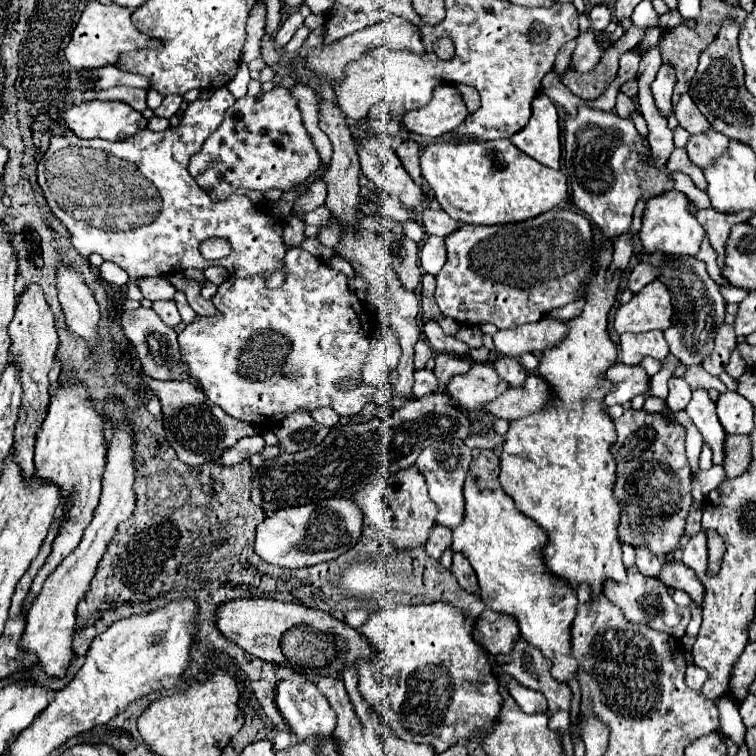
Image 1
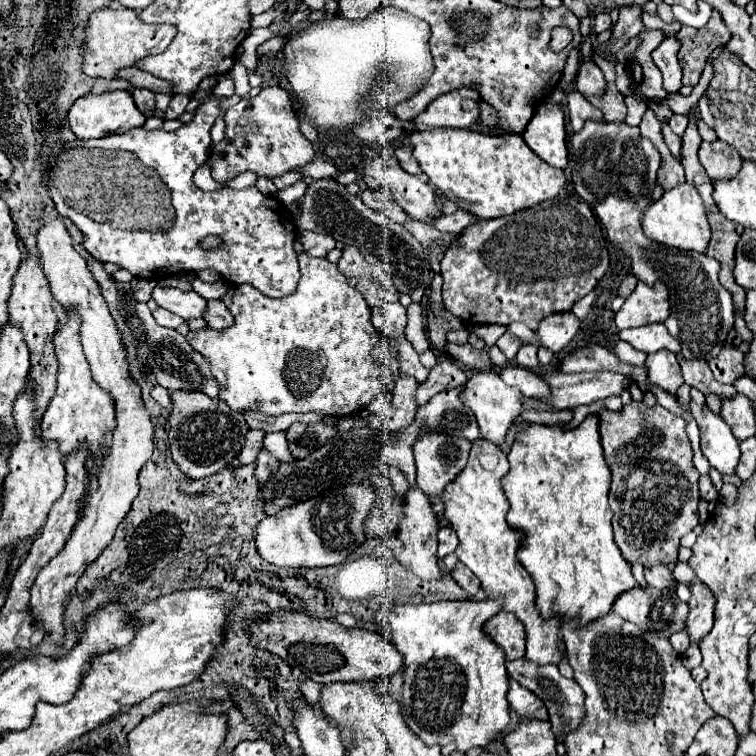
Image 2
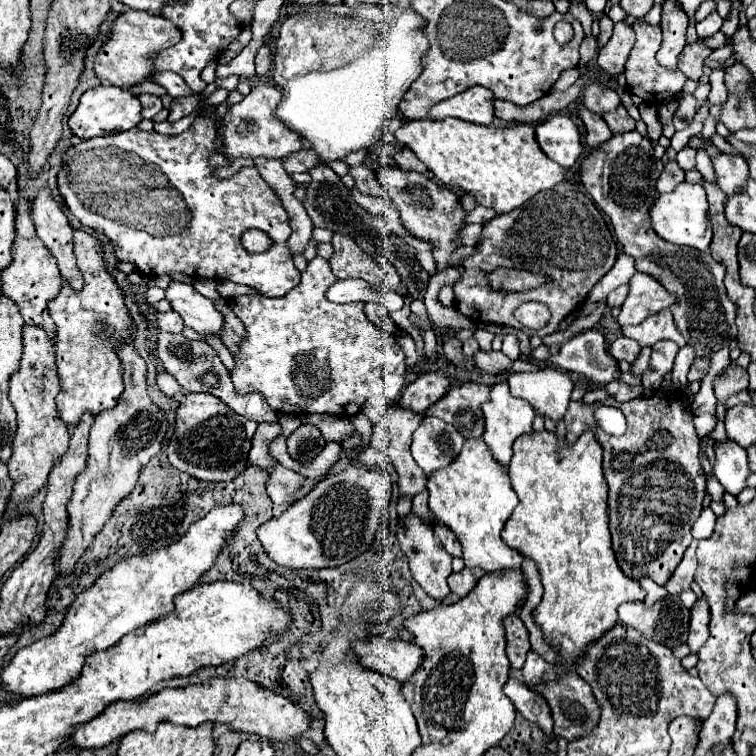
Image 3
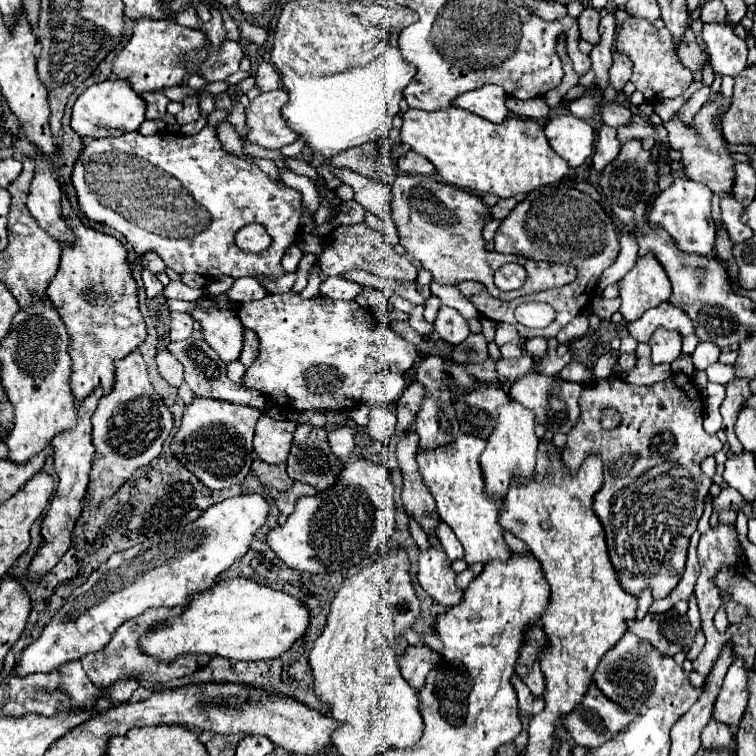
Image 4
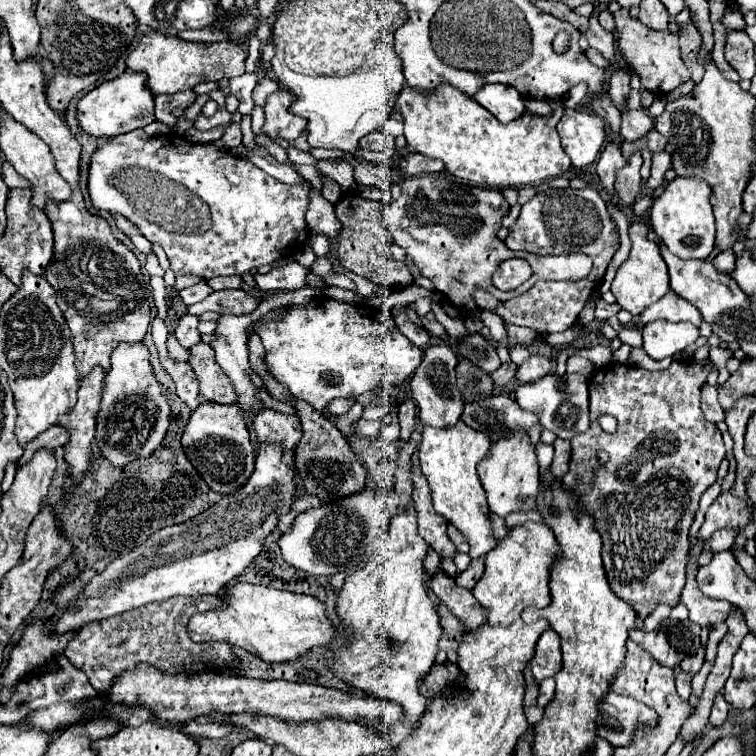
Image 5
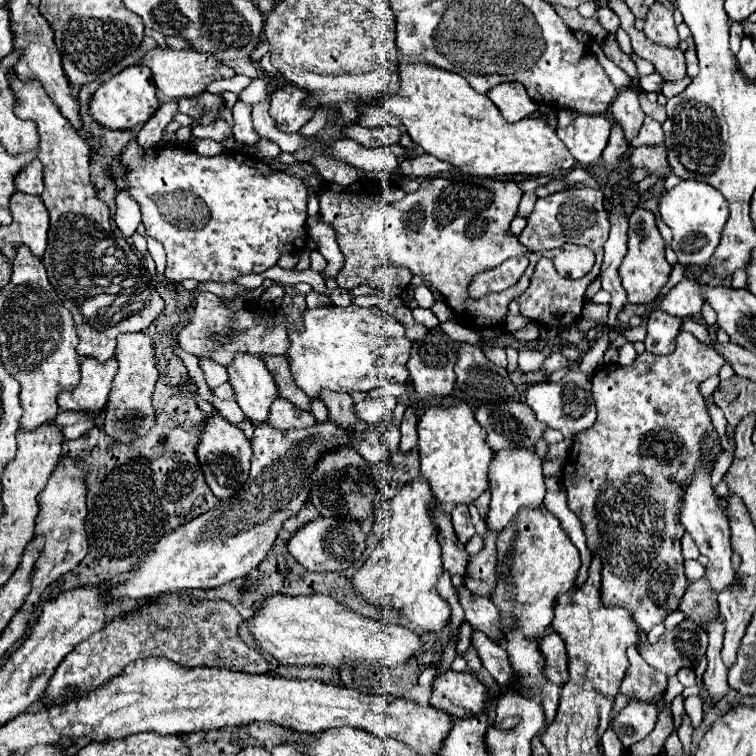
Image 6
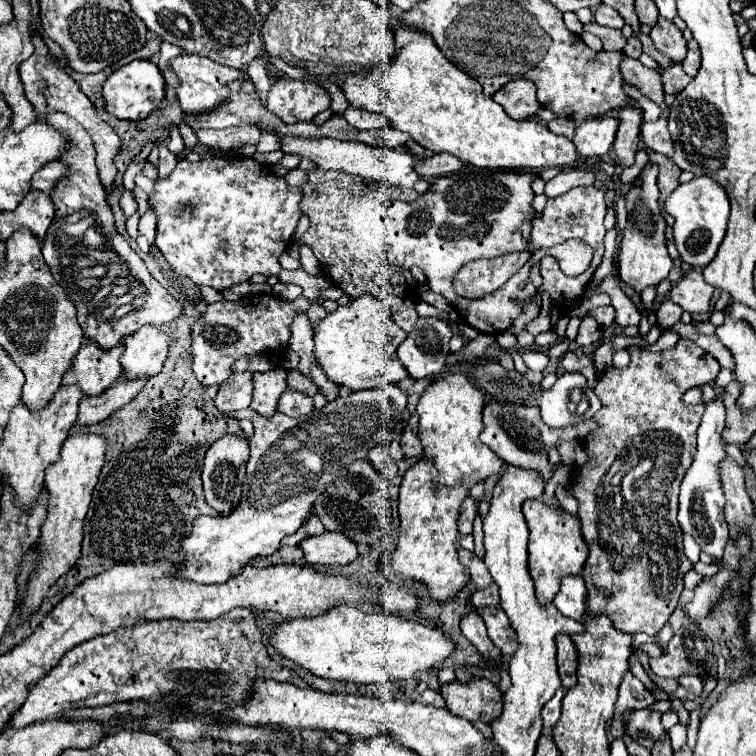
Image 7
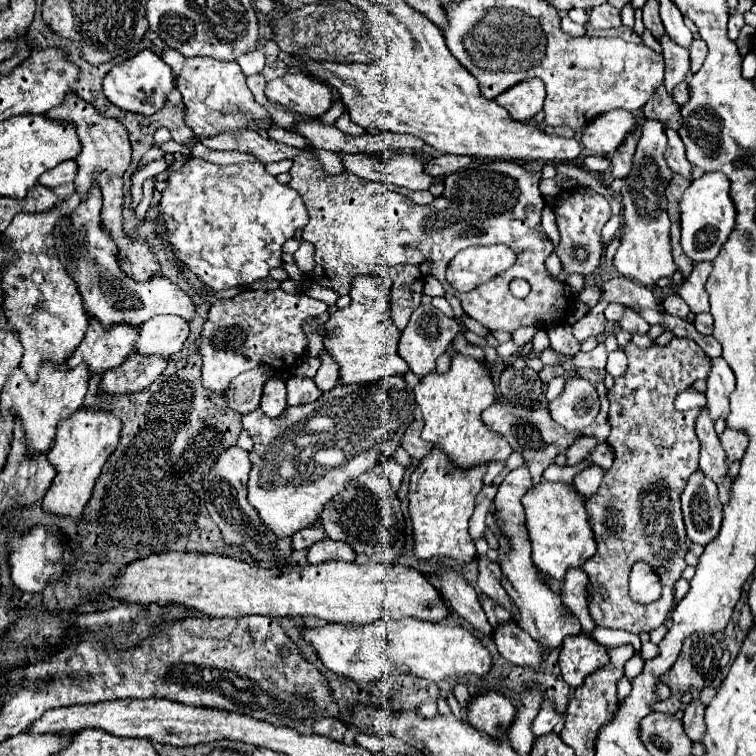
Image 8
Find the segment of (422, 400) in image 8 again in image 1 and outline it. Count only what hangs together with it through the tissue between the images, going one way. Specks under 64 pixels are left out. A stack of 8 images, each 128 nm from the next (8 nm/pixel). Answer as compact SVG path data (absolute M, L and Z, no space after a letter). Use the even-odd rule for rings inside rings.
M478 448L472 450L472 454L474 454L474 458L470 464L468 480L464 484L466 516L464 516L464 524L460 524L460 528L456 528L456 532L452 534L452 538L454 538L452 550L464 552L464 556L470 560L476 576L478 576L480 598L484 600L486 608L514 616L520 624L520 634L534 648L538 648L544 658L548 658L552 662L550 674L554 676L554 680L568 684L568 680L576 678L576 674L580 672L580 662L572 656L572 636L570 636L570 628L572 628L572 620L576 616L576 604L578 604L576 592L572 586L568 586L568 582L560 580L556 574L552 576L552 572L548 572L548 568L544 566L544 558L540 556L540 552L548 544L548 532L544 528L540 528L532 518L524 516L514 506L514 500L500 486L498 454L492 450L478 450Z

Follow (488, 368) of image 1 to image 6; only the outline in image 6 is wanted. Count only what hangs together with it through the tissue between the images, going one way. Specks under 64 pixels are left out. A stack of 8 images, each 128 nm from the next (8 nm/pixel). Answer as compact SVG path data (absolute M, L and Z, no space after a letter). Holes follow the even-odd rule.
M514 448L514 450L500 450L494 454L490 468L488 468L488 482L490 482L490 514L488 514L488 528L494 532L504 530L518 514L522 504L536 504L540 508L546 488L544 488L544 474L542 474L542 460L528 448Z

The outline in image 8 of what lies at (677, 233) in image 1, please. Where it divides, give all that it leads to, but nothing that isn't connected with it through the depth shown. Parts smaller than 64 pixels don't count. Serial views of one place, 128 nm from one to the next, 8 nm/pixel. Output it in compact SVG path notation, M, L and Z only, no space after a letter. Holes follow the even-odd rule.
M710 172L698 180L692 180L678 202L678 210L680 210L680 232L682 232L680 244L684 254L692 262L712 262L718 256L720 248L726 244L736 224L736 208L730 200L728 178L720 172Z

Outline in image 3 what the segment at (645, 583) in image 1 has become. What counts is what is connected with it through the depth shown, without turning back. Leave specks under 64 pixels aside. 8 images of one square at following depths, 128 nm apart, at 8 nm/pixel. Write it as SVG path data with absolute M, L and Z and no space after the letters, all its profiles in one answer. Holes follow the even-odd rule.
M670 594L656 600L652 608L646 608L644 602L624 602L618 606L618 620L624 626L632 626L640 634L648 636L650 640L656 640L660 644L668 644L670 648L686 642L686 638L688 638L688 616L690 616L690 610L682 604L682 600L678 596L670 596Z

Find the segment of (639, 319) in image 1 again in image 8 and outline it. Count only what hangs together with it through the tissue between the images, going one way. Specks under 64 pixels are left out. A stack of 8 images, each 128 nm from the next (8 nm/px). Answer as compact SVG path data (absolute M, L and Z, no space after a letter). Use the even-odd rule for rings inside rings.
M646 120L642 126L642 135L633 156L632 172L626 178L622 194L624 206L624 238L614 256L614 266L620 276L640 282L642 286L654 286L660 278L670 278L676 272L676 264L670 252L670 218L666 214L666 186L670 184L672 170L664 160L666 136L664 126L656 120Z

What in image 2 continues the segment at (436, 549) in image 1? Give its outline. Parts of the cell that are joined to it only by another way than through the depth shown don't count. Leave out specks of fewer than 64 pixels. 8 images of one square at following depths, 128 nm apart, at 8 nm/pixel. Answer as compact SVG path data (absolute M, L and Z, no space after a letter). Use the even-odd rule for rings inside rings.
M450 526L440 528L440 532L438 532L438 552L436 552L438 558L444 558L446 554L454 552L456 546L458 546L458 536L456 536L456 532L454 532Z

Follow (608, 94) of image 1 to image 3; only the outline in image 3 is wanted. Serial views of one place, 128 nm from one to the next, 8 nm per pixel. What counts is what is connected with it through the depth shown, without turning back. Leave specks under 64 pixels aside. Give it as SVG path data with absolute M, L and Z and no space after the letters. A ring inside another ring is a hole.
M584 106L578 108L578 116L580 116L580 120L584 122L584 128L586 128L586 142L588 142L590 146L602 144L604 140L612 138L612 132L610 132L608 124L602 120L602 116L590 112L590 110L584 108Z

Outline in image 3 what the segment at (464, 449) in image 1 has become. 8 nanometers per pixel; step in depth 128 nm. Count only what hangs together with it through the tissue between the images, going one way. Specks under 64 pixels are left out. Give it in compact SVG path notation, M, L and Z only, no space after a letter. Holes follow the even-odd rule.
M424 416L414 432L410 450L424 476L430 478L434 472L446 468L458 458L462 444L464 438L456 432L456 428L450 428L450 424L444 424L440 418Z

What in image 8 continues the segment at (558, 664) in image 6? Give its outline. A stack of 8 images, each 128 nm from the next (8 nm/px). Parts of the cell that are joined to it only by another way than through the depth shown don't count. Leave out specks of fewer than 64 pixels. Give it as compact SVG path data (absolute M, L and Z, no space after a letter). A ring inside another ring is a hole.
M578 634L578 636L564 638L558 664L560 664L564 682L576 688L582 684L586 674L608 664L608 654L606 654L606 648L594 642L592 638Z

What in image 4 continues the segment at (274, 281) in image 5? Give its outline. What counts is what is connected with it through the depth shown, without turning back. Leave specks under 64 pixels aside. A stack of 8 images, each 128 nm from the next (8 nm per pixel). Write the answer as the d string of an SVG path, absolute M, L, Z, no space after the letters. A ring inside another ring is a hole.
M298 246L288 248L288 252L286 252L286 254L284 254L284 258L282 258L282 266L286 268L286 272L294 272L302 256L304 256L304 252L302 252Z

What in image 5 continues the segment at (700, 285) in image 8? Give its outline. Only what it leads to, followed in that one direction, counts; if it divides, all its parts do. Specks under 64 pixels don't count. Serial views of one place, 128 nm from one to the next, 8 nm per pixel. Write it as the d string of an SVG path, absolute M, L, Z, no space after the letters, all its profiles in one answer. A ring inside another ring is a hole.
M668 292L658 302L650 304L638 318L638 322L644 326L654 320L668 320L668 322L692 322L696 328L700 328L700 312L692 308L686 300L680 300L674 292Z

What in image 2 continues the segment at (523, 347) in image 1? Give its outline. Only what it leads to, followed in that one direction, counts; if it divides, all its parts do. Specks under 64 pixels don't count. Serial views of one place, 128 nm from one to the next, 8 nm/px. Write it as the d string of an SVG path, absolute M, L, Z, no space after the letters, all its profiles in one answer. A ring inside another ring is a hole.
M572 312L550 314L543 318L540 326L536 328L540 346L552 350L554 354L560 354L562 350L566 350L578 332L580 332L580 320ZM504 332L500 338L498 338L498 342L496 342L496 346L504 352L504 356L508 358L508 360L514 360L516 358L516 352L522 348L522 346L526 346L528 342L524 342L524 340L520 340L518 336L514 336L514 334L510 334L510 332Z

